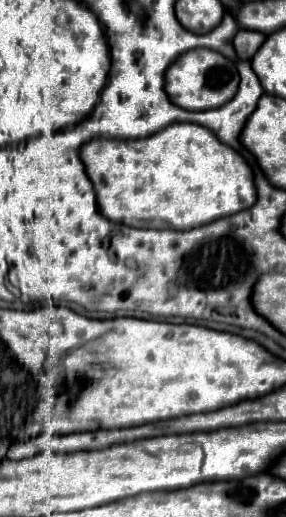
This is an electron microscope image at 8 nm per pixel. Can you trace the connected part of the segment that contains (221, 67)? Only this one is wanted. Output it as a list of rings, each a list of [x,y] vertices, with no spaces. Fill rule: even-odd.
[[[196,48],[178,56],[166,72],[166,94],[168,98],[186,110],[210,110],[230,102],[238,92],[236,64],[210,48]]]

